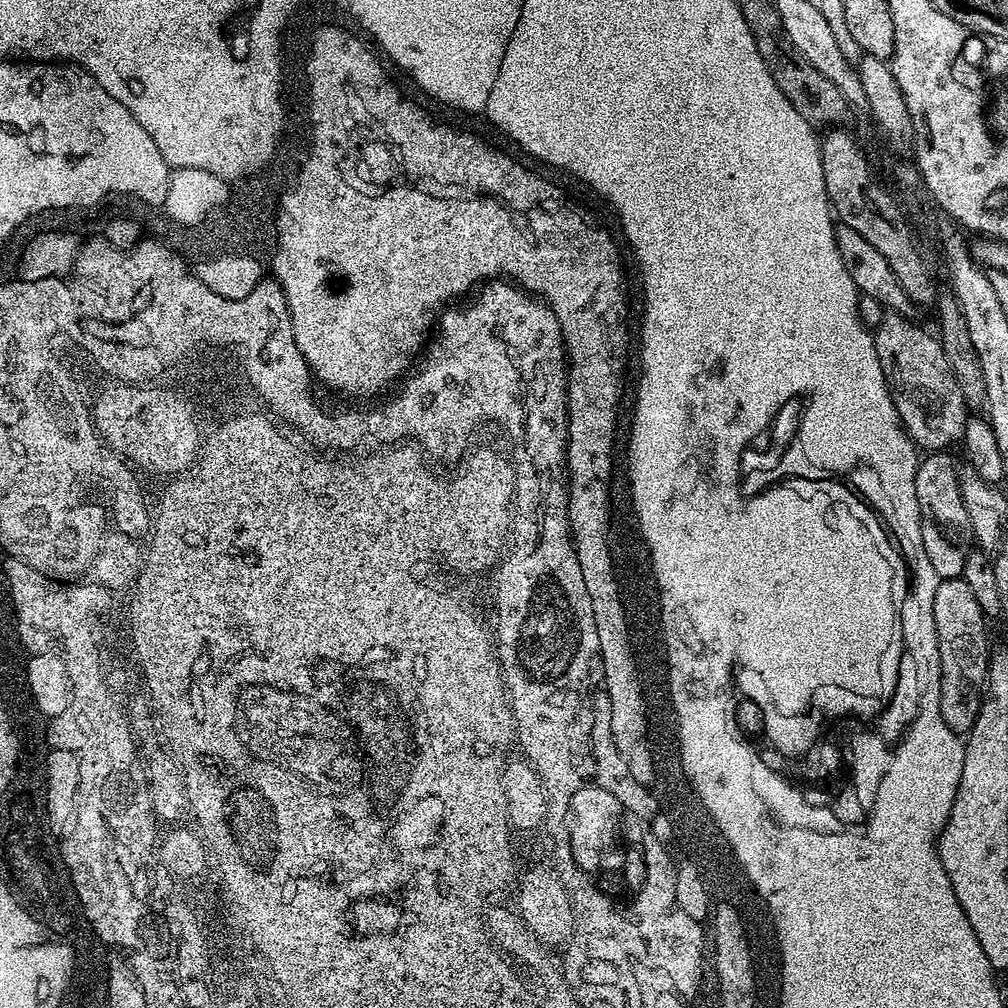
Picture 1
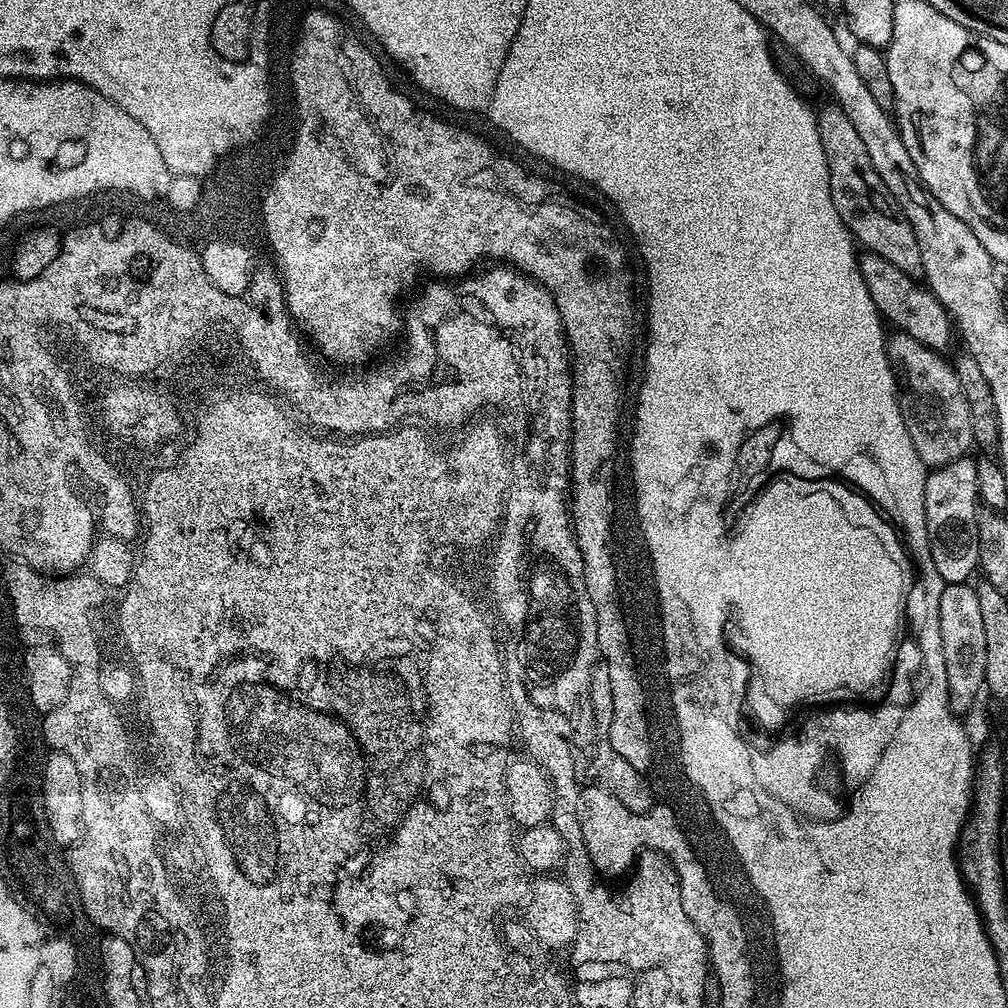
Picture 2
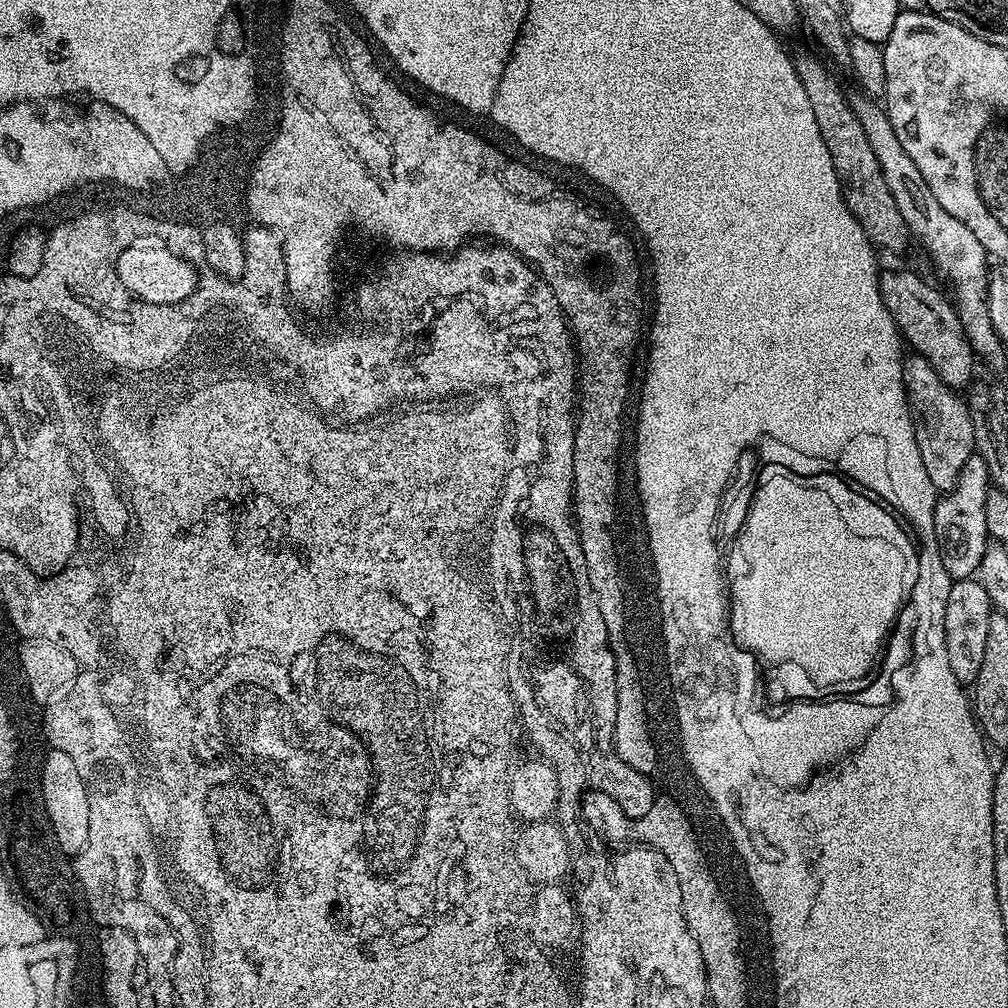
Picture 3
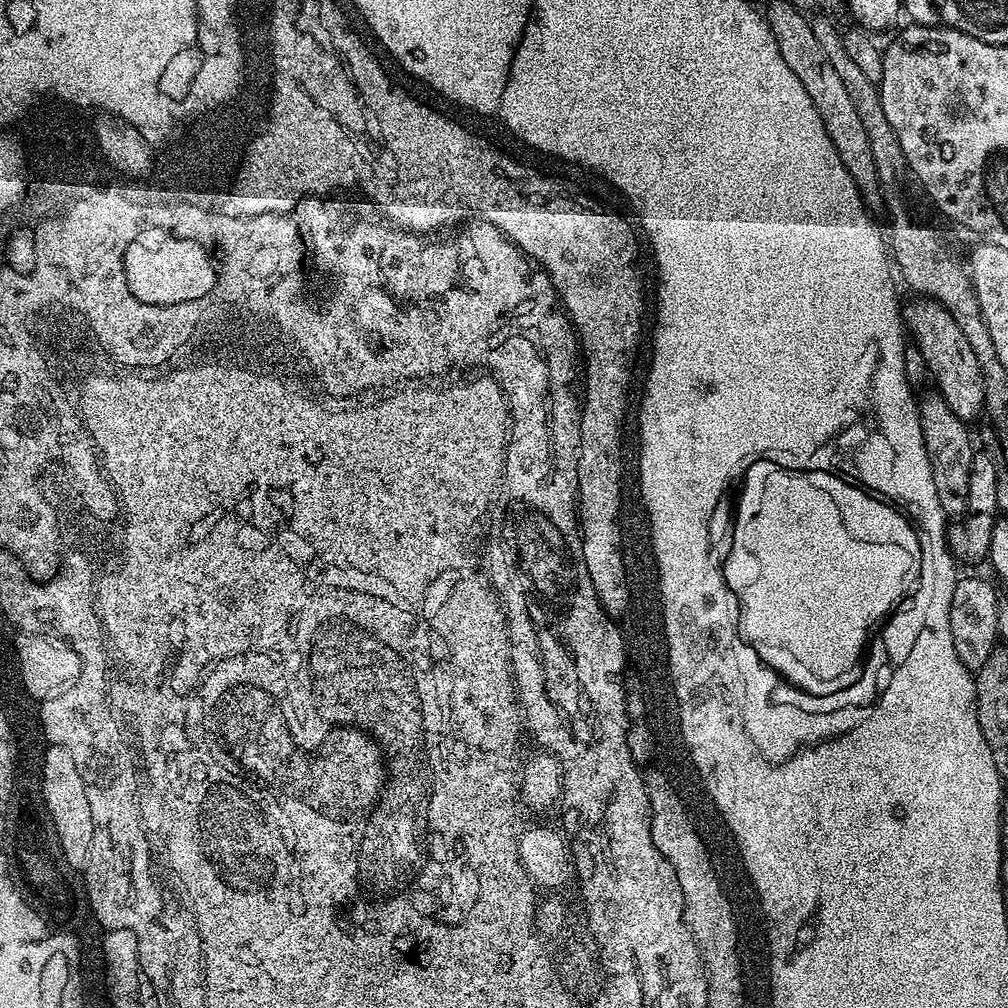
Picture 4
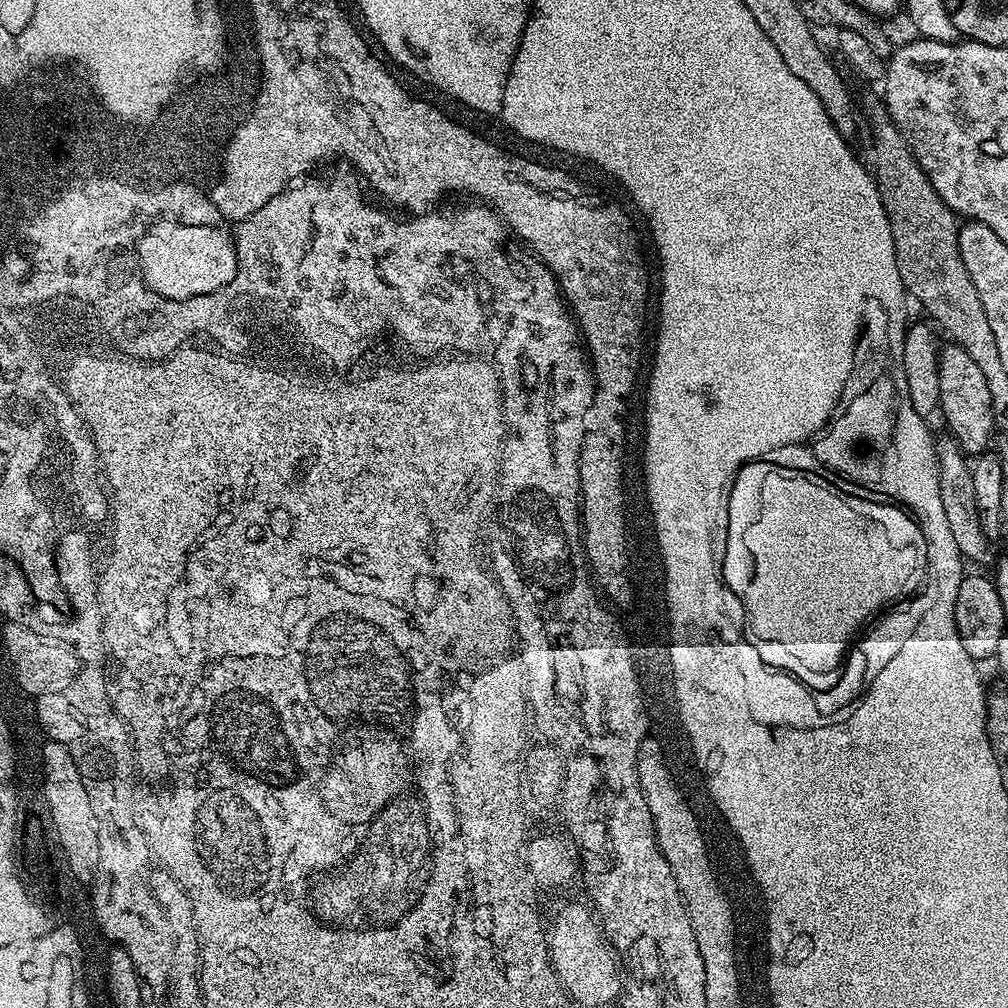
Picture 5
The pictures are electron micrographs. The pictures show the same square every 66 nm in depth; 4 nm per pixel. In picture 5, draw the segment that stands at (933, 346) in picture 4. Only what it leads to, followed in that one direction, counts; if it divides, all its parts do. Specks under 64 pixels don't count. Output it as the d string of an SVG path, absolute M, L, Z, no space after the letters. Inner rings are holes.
M948 342L939 349L939 360L937 362L938 381L940 387L939 415L944 415L944 420L948 423L947 431L952 439L958 442L958 446L969 457L976 458L988 443L991 445L992 432L994 433L994 421L992 419L992 407L990 406L990 389L986 386L986 377L982 375L980 367L966 354L966 350L953 342Z

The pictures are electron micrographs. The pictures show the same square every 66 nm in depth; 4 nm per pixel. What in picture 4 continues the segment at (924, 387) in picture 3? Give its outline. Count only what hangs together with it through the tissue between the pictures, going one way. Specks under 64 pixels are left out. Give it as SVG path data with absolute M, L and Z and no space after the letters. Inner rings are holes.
M931 394L932 396L924 396L919 397L918 407L920 410L920 420L922 426L922 442L926 446L926 458L930 458L930 471L934 478L934 487L936 489L936 493L938 493L938 502L942 506L942 510L944 511L945 517L948 518L960 518L963 517L964 513L968 511L968 495L970 494L970 462L972 461L972 457L974 455L974 449L972 449L972 440L974 444L974 436L968 433L969 425L958 418L956 414L954 414L954 410L950 410L950 406L946 406L946 402L940 397L938 394Z

